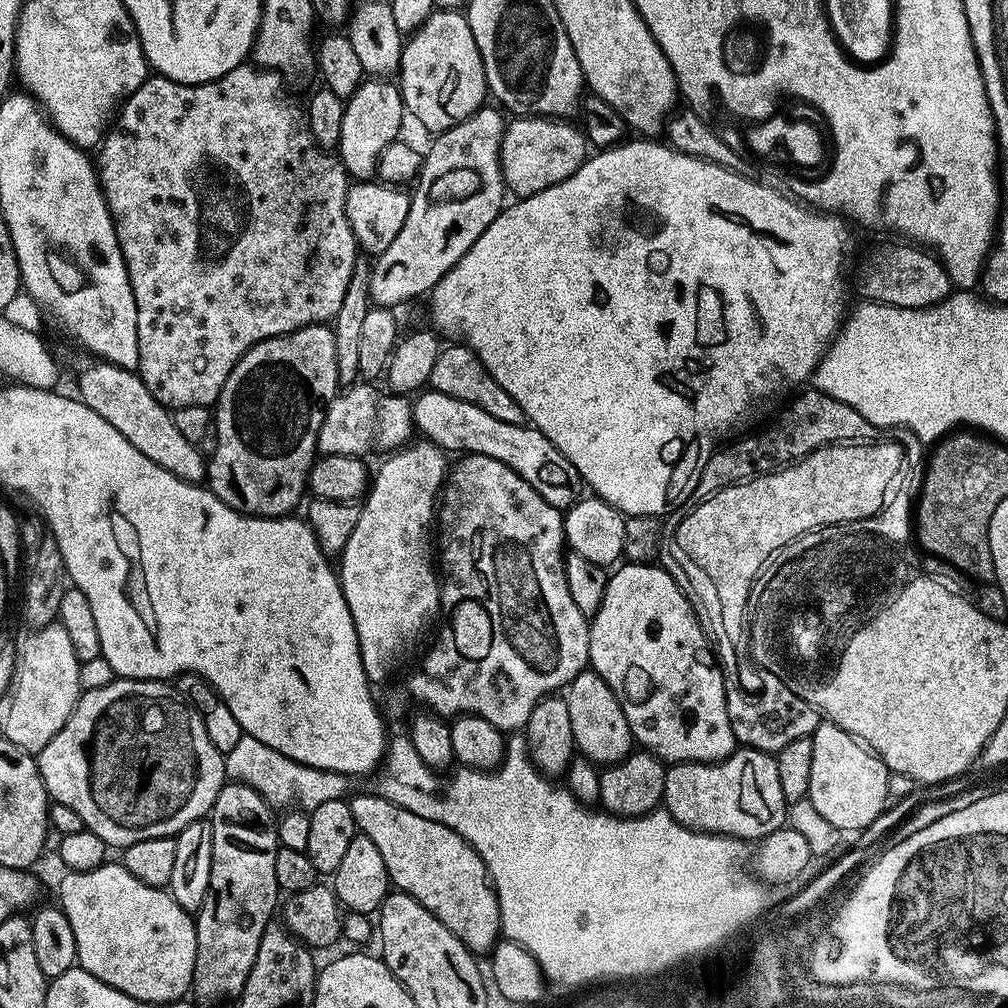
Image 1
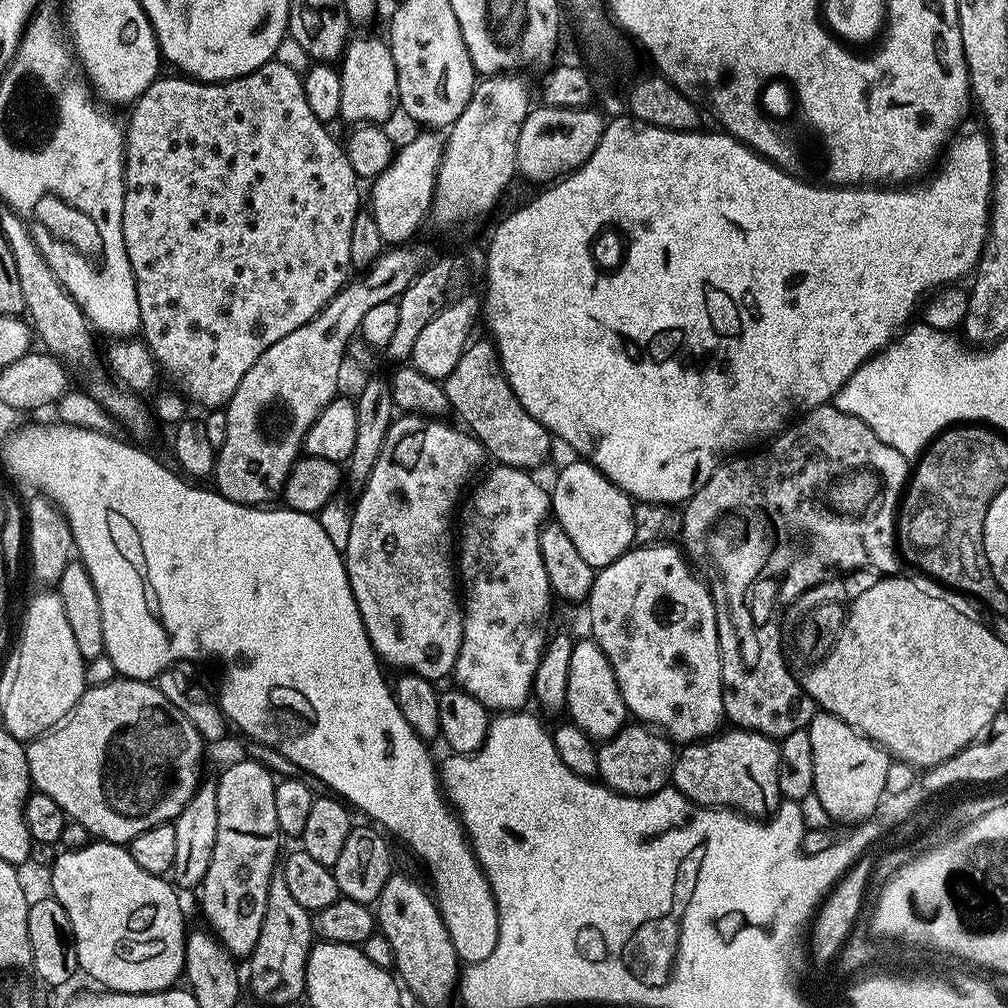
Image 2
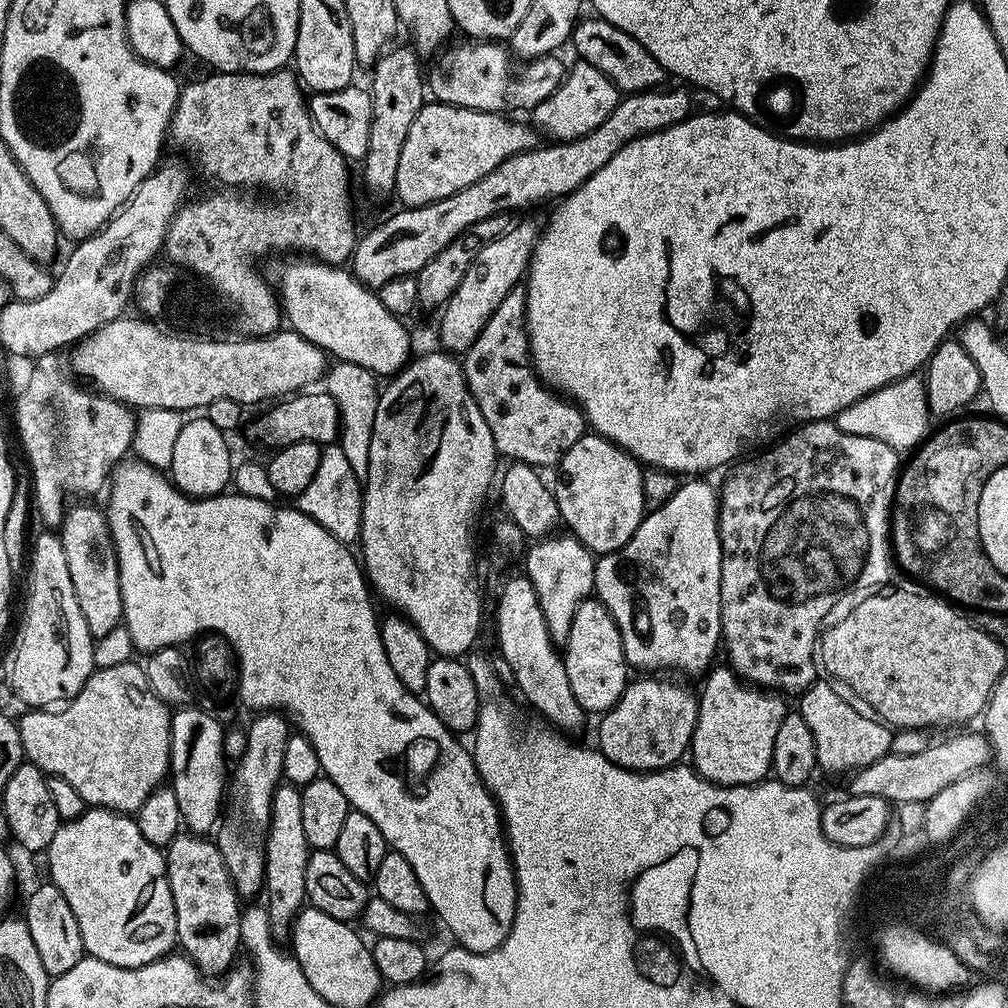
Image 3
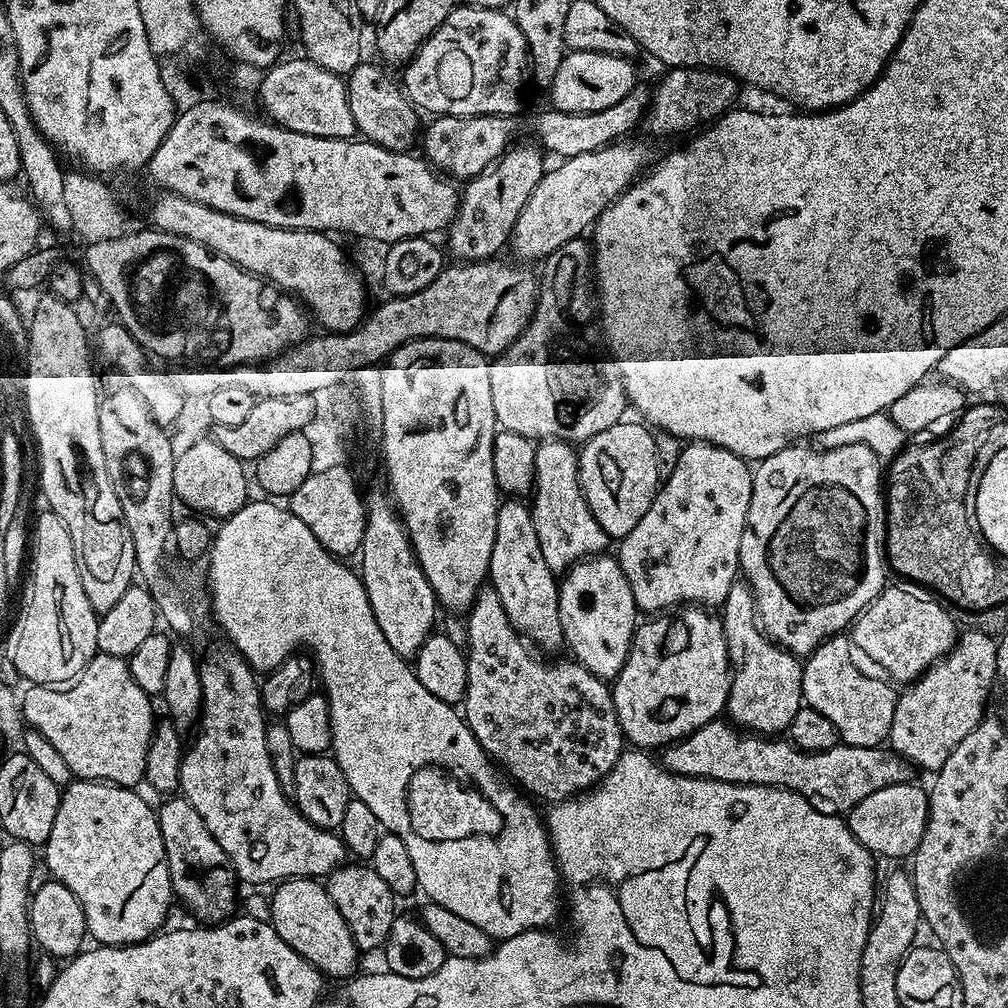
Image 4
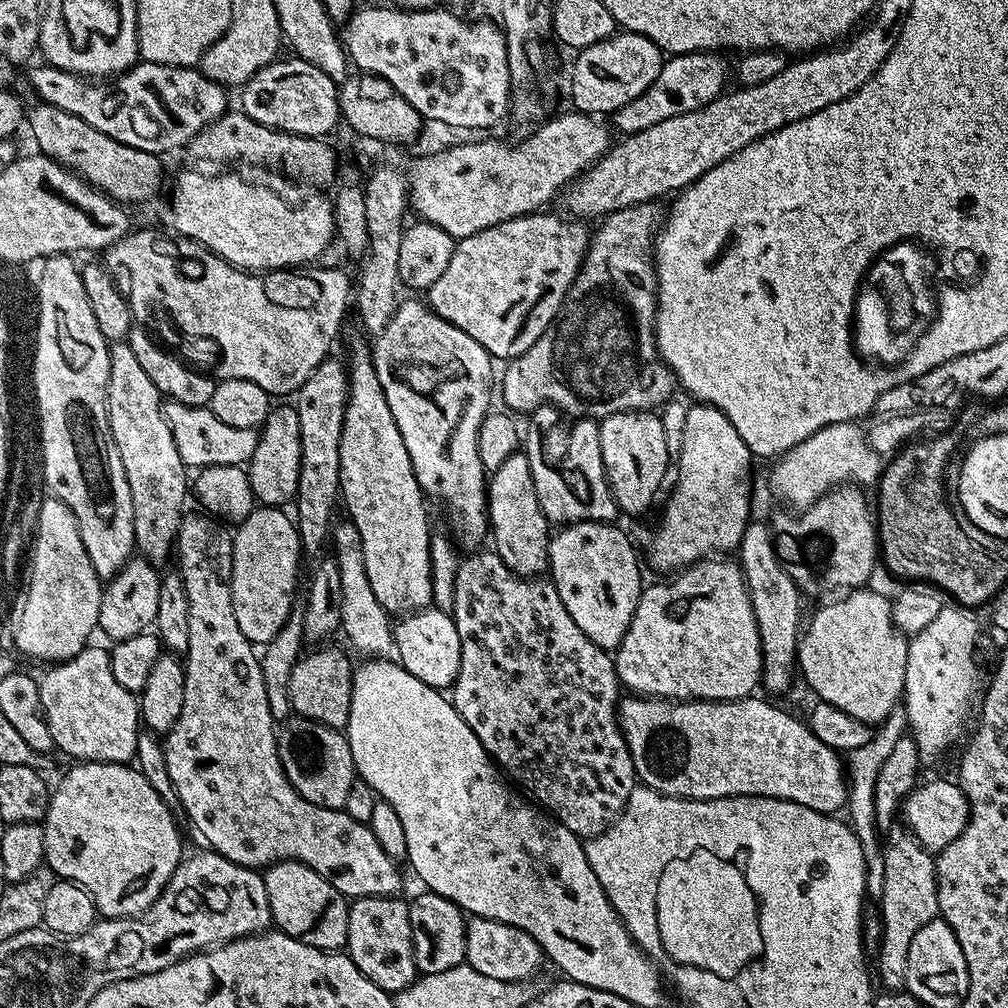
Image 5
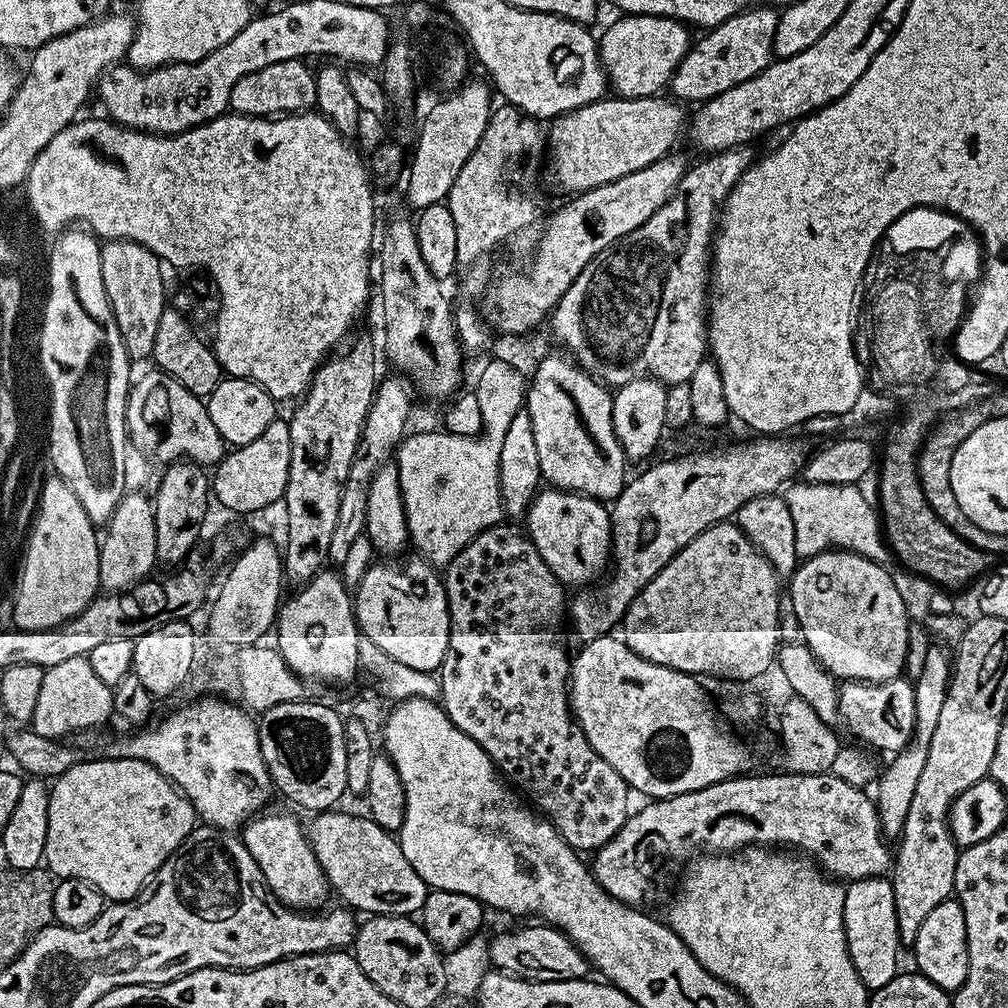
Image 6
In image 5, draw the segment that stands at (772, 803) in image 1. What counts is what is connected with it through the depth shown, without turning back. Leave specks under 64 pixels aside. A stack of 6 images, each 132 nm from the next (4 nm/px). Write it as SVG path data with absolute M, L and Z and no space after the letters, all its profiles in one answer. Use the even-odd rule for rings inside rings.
M749 523L740 539L738 563L744 572L744 581L748 587L750 602L754 606L754 618L758 622L758 634L762 642L763 691L784 692L792 684L792 675L797 675L798 672L798 641L802 636L802 593L780 563L773 529L769 525L768 528L764 524Z

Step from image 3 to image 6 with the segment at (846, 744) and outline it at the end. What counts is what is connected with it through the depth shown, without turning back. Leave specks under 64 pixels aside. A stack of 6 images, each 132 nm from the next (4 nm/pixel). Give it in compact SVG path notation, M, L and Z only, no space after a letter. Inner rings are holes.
M827 550L797 563L790 583L792 612L804 631L803 643L807 644L820 665L837 681L862 680L870 684L881 684L883 680L893 680L904 672L910 621L902 597L895 589L886 568L856 552Z

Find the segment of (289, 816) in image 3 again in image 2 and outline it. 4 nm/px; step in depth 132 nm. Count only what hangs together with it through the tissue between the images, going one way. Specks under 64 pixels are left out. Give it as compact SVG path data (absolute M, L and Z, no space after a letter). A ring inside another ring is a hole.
M273 875L266 898L266 914L262 918L262 930L258 942L247 961L252 975L252 992L268 1004L290 1004L305 995L306 966L314 943L314 916L290 894L286 878Z

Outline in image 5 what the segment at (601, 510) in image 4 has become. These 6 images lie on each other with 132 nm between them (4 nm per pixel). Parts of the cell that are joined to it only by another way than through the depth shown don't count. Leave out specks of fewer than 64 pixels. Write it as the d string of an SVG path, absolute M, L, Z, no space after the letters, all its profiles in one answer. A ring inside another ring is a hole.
M635 410L619 412L613 416L605 416L599 421L600 445L602 446L602 462L606 470L606 478L610 490L616 499L617 509L624 512L644 512L656 496L664 475L670 472L670 457L666 450L666 433L662 430L659 415L652 410Z

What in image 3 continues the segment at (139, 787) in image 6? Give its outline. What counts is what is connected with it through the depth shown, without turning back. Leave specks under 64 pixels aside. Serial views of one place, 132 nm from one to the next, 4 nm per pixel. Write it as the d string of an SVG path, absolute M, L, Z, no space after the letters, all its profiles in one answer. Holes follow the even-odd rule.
M89 807L78 818L61 823L47 852L50 862L48 876L51 883L62 890L62 898L70 902L74 918L78 918L78 930L87 955L110 962L110 966L137 968L160 960L177 947L174 898L170 894L164 852L142 838L142 830L138 830L131 815L112 812L109 808Z

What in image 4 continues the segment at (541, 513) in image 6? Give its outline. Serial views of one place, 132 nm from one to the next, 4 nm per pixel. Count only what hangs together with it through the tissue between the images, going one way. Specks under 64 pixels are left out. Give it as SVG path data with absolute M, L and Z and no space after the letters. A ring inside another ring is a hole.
M601 554L581 559L563 573L559 581L560 597L558 598L558 614L562 622L564 644L569 648L571 659L575 660L590 674L605 682L615 681L617 674L628 657L632 645L632 633L638 627L638 609L634 602L634 594L630 590L630 582L626 582L626 574L622 574L619 559L612 554Z

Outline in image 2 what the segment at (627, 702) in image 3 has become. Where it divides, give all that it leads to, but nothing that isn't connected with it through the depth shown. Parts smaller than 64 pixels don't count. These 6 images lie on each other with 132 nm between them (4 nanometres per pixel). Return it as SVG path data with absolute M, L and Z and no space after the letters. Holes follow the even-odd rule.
M640 722L629 723L597 747L599 779L626 796L648 796L669 783L674 759L672 747L673 741L657 729Z

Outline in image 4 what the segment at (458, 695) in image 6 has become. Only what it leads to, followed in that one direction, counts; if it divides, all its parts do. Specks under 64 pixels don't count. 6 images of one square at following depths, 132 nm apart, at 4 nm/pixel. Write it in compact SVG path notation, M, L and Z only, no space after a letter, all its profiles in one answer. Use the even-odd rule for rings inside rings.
M491 586L481 587L477 592L472 607L467 609L466 623L468 673L462 715L484 751L525 793L533 792L547 802L570 800L596 787L606 774L610 774L610 770L614 770L626 750L611 687L571 658L560 660L557 664L543 664L532 653L533 645L516 631Z

